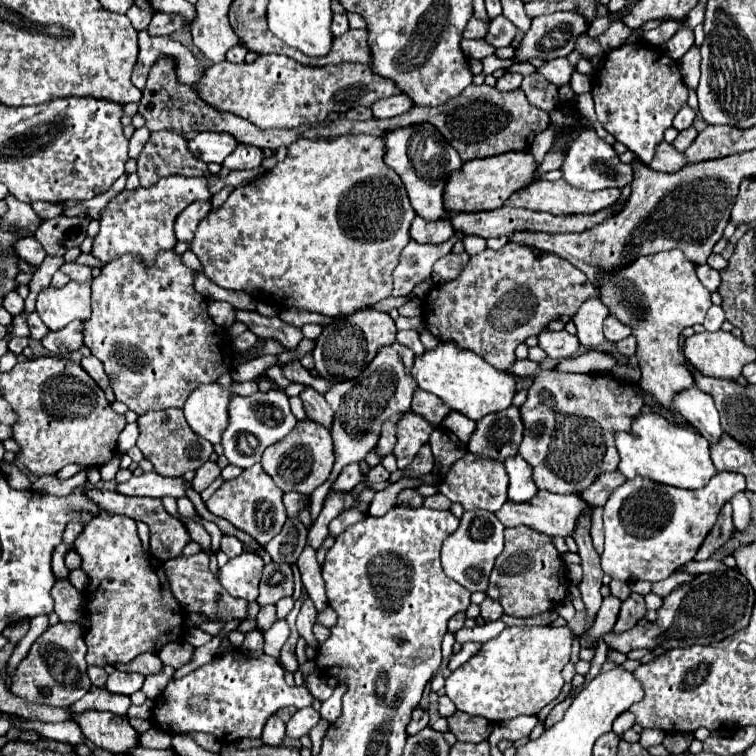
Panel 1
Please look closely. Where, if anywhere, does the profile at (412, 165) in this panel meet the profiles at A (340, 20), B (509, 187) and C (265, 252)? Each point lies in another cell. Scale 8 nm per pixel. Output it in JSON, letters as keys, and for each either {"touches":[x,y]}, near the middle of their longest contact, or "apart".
{"A":"apart","B":{"touches":[444,186]},"C":{"touches":[388,165]}}

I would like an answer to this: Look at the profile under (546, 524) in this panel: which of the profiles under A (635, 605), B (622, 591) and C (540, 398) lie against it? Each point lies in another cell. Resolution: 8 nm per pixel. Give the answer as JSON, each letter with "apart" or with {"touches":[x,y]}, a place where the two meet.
{"A":"apart","B":"apart","C":{"touches":[559,493]}}

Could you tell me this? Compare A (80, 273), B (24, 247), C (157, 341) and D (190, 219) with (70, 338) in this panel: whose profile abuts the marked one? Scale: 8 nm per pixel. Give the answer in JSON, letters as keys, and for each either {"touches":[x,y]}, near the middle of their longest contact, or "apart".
{"A":"apart","B":"apart","C":{"touches":[83,333]},"D":"apart"}

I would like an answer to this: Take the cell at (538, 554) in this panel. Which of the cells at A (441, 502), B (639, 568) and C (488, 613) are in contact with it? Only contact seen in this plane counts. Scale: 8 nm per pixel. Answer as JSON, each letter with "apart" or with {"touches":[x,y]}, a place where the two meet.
{"A":"apart","B":"apart","C":{"touches":[497,602]}}

